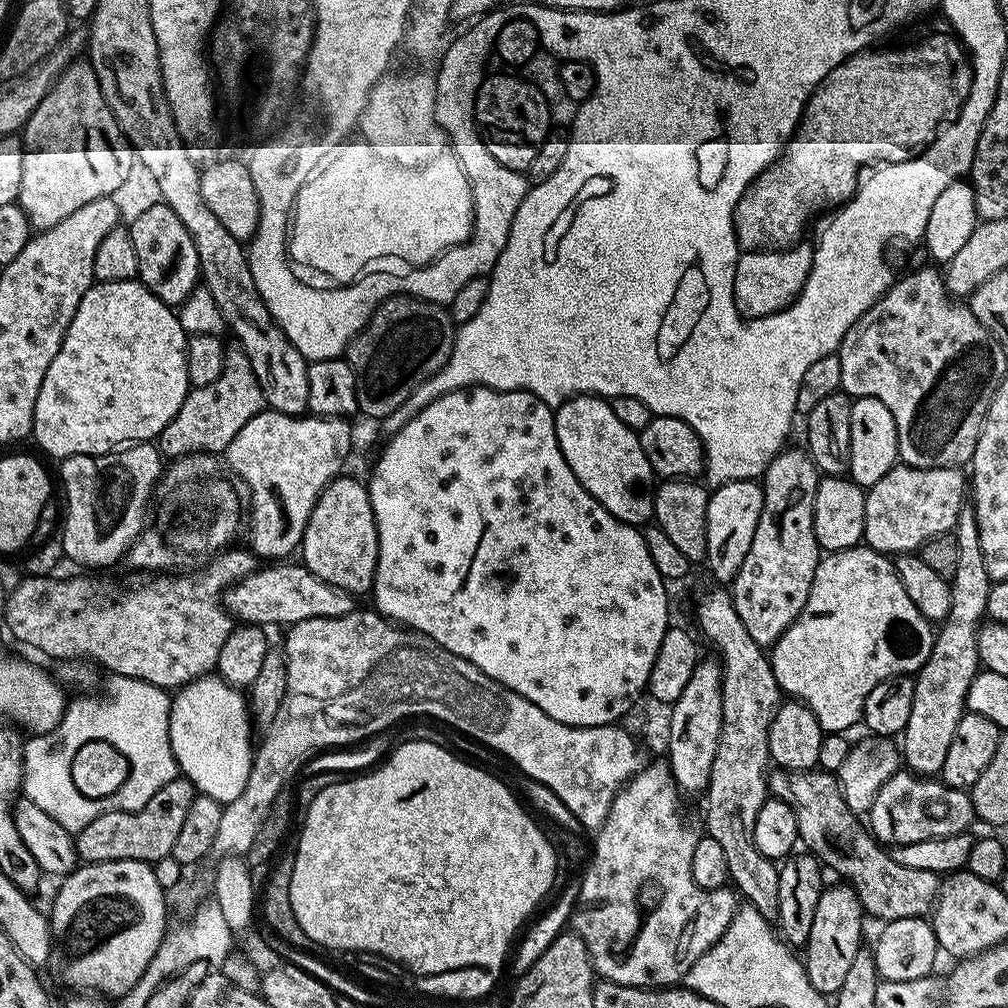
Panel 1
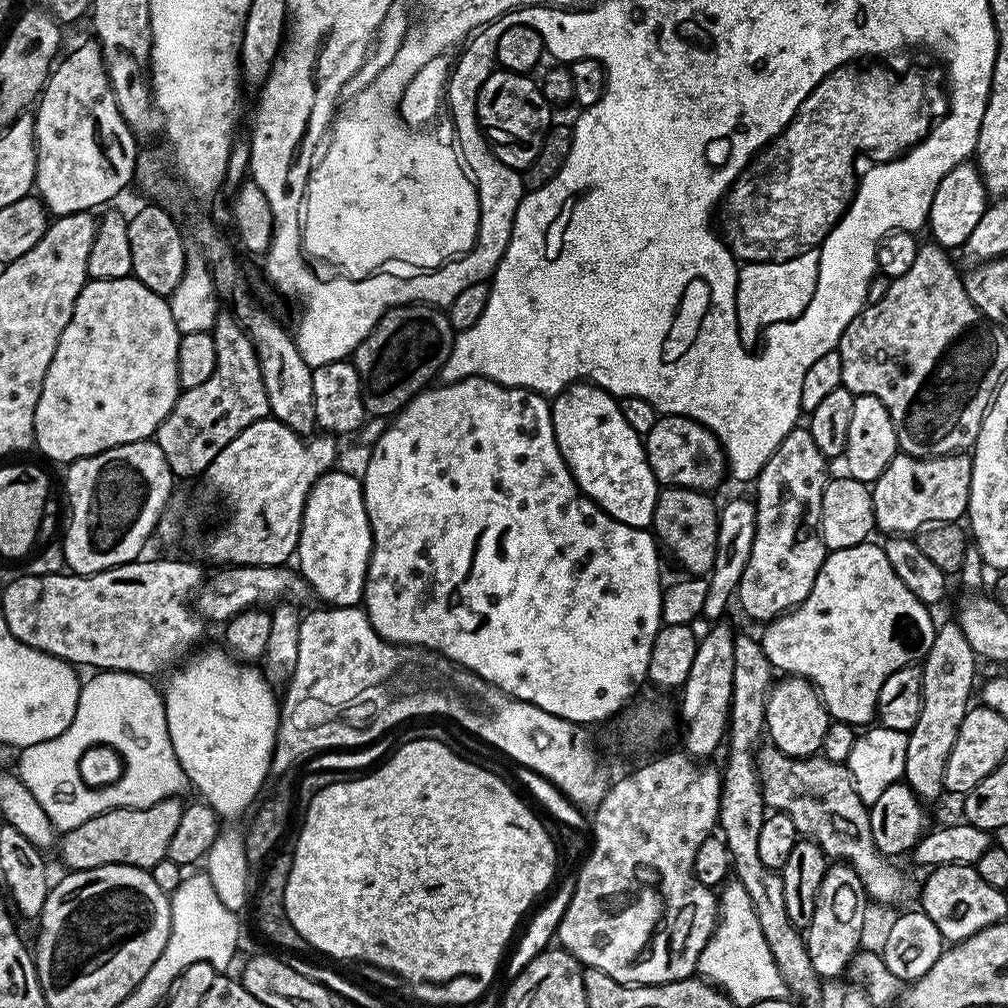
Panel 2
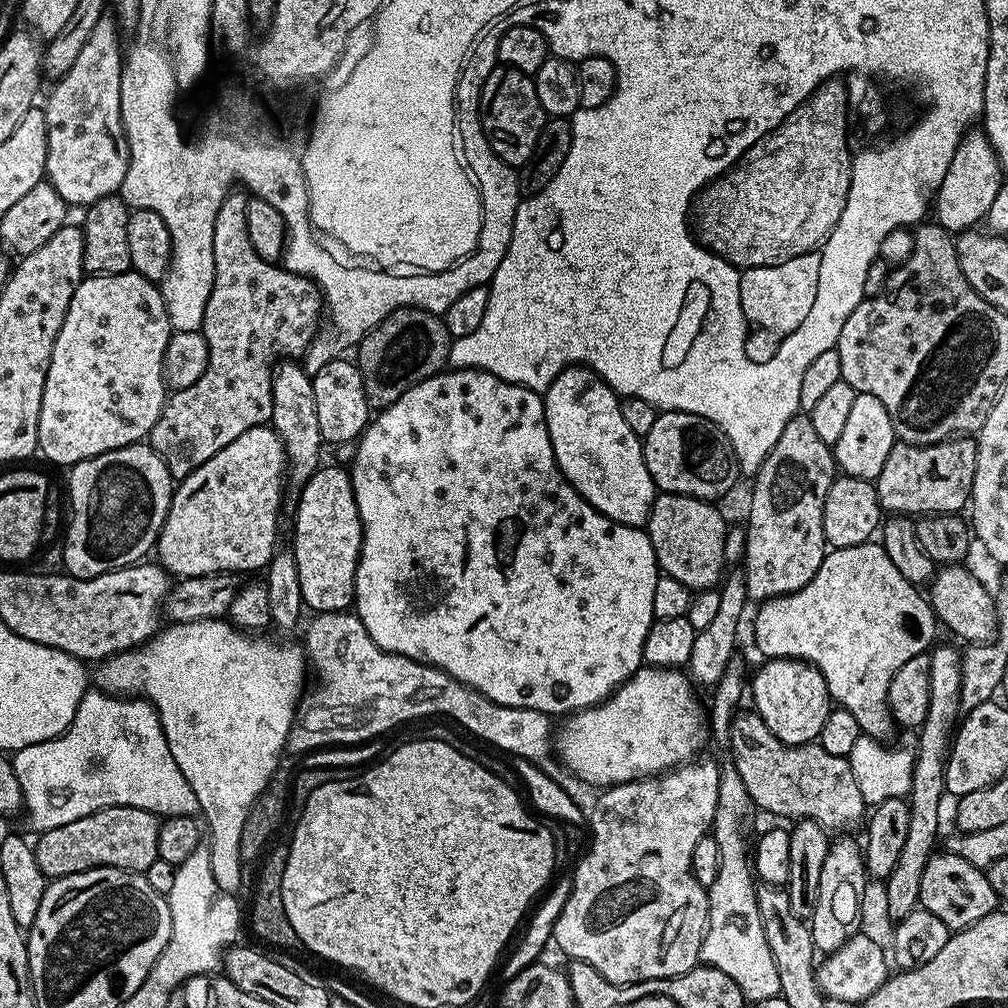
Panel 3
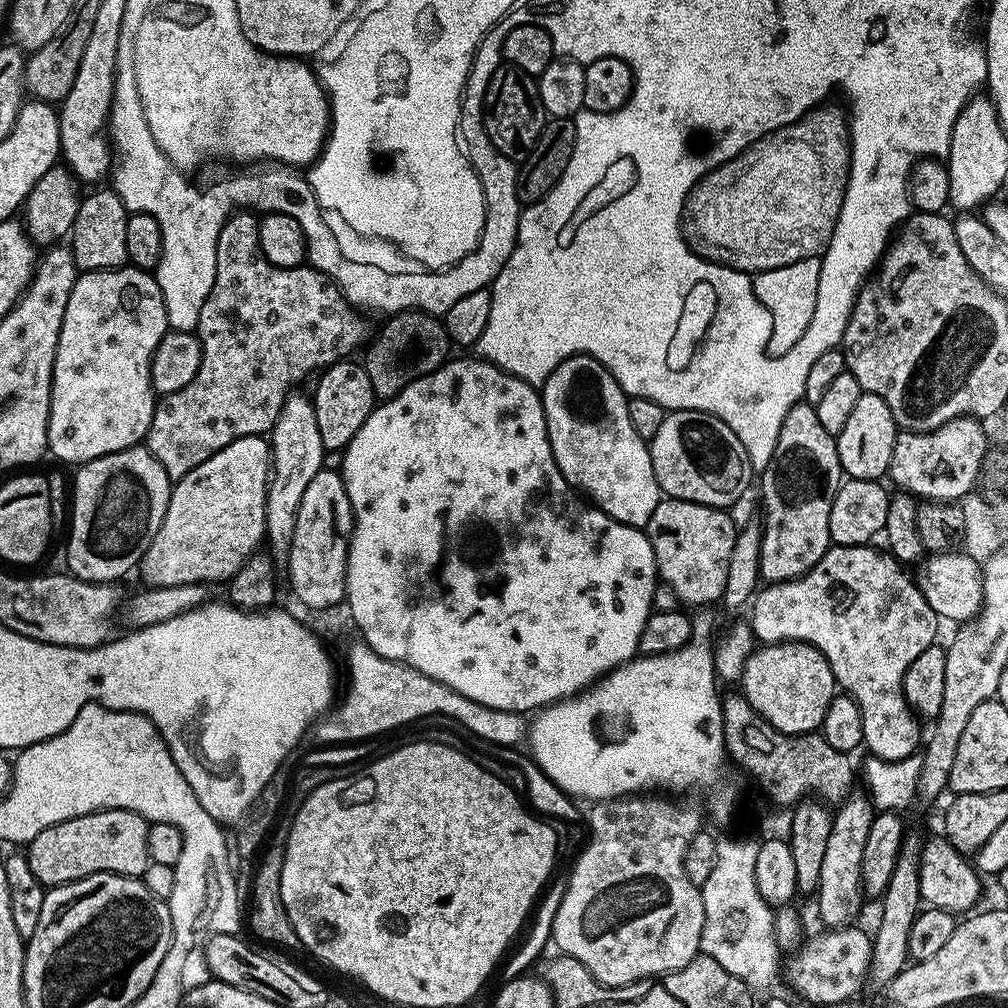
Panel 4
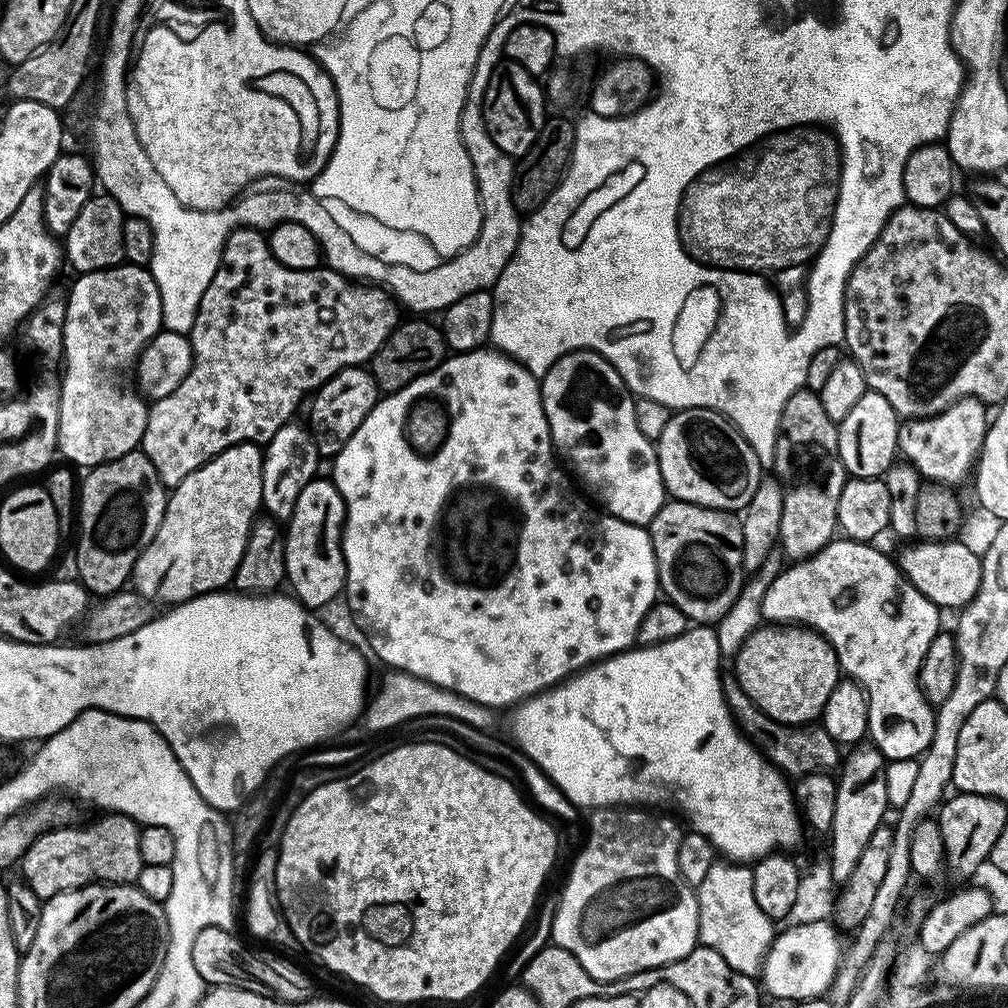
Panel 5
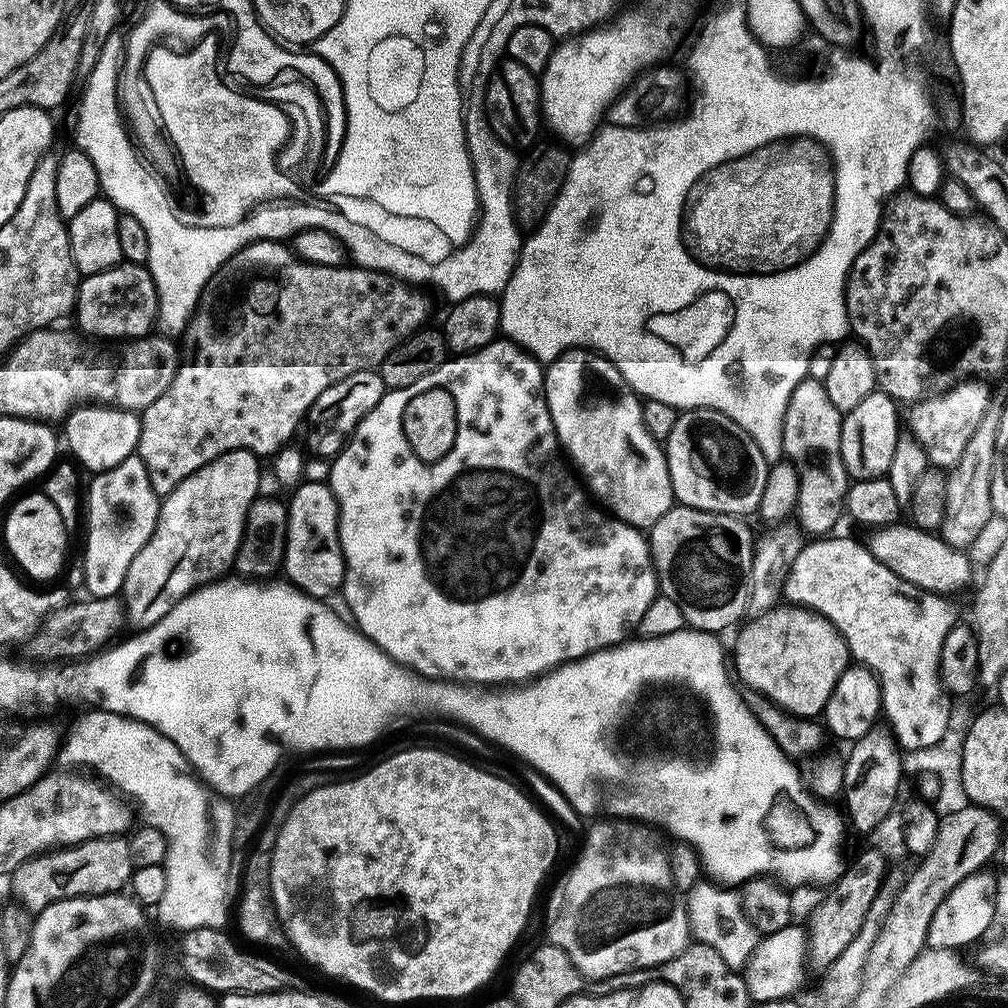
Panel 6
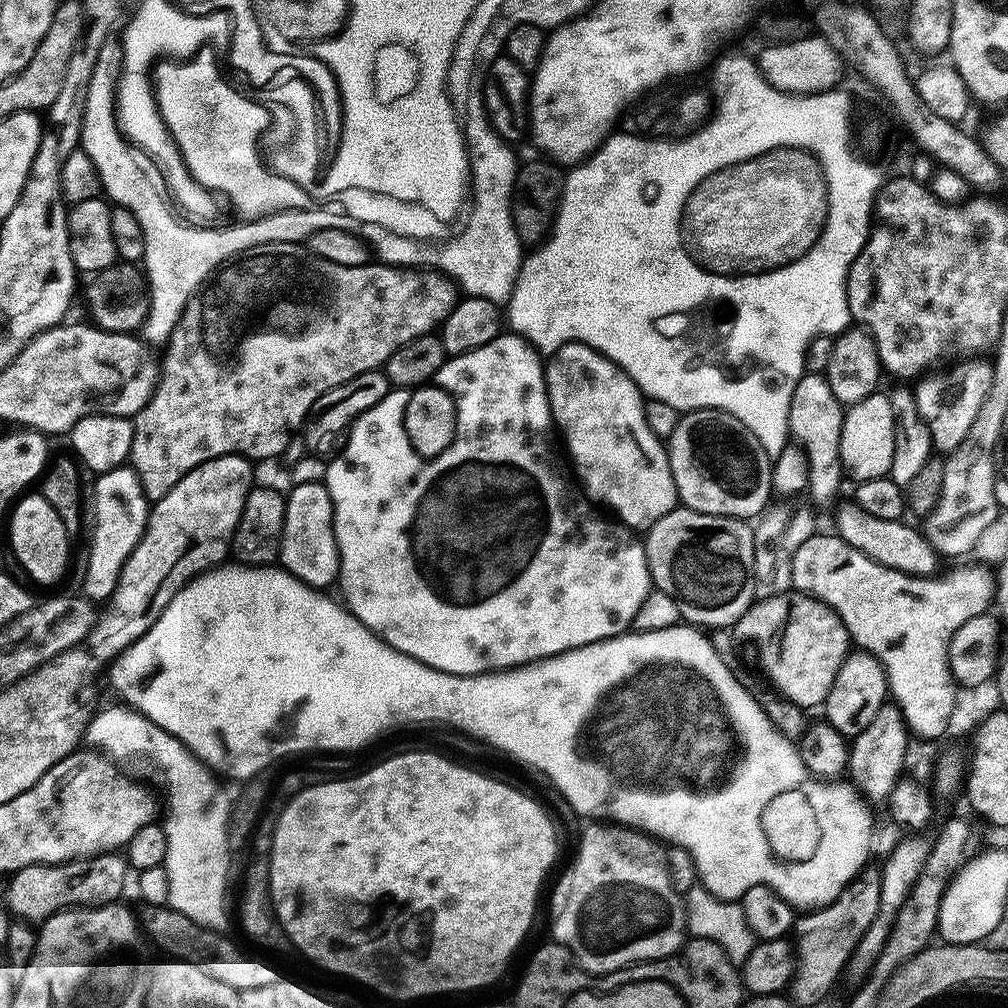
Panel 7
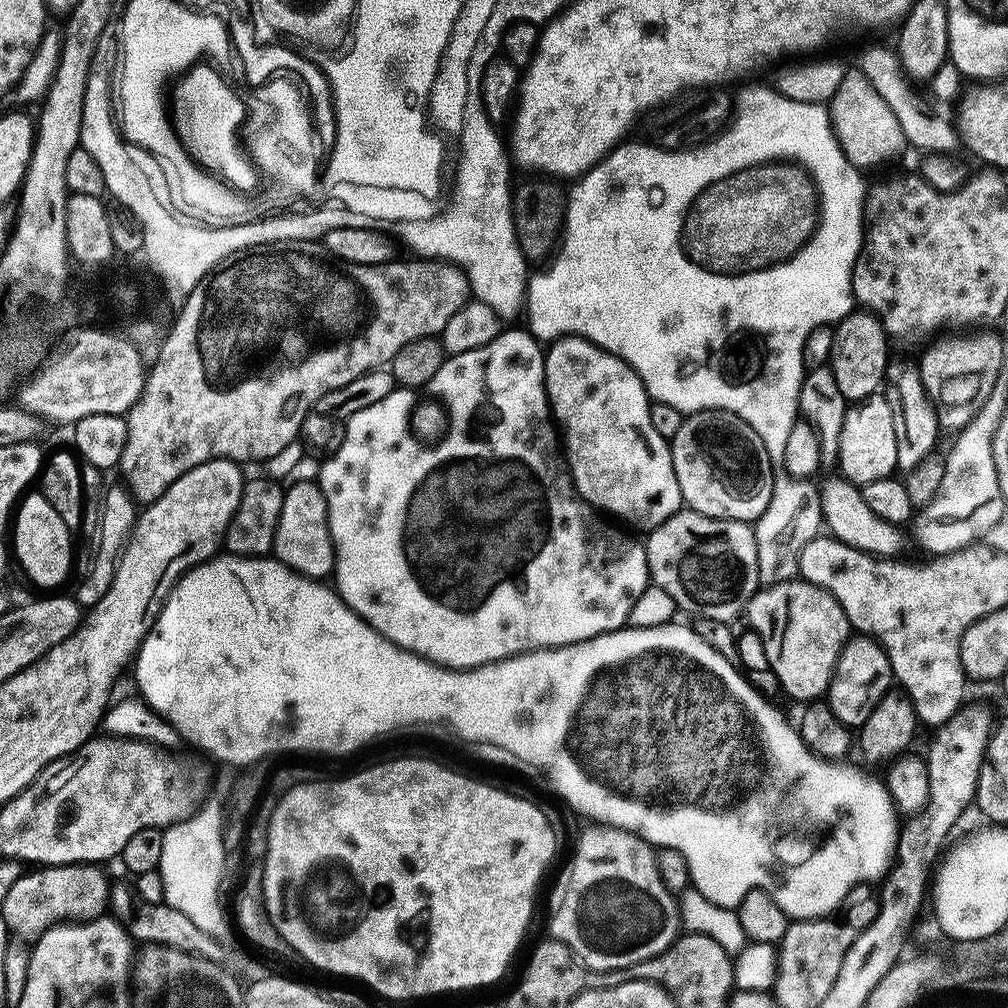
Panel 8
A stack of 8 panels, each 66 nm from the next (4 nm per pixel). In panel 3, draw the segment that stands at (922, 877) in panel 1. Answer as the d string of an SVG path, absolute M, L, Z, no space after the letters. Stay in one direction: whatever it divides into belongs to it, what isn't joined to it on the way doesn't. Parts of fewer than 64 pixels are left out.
M741 716L732 719L731 740L734 762L753 805L772 816L785 816L788 822L813 820L836 834L847 833L865 819L862 790L858 790L858 778L854 778L847 756L830 754L818 742L787 744L770 734L770 726L744 724Z

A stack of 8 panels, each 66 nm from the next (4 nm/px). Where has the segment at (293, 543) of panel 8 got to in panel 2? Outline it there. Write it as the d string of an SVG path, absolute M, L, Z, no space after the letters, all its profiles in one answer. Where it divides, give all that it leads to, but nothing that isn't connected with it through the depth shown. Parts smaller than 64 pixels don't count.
M323 472L306 498L302 514L302 530L298 538L295 559L300 560L298 571L308 583L309 589L321 596L321 601L338 608L354 608L363 601L364 583L368 573L368 563L372 557L372 527L366 514L364 486L359 475L351 476L348 472Z

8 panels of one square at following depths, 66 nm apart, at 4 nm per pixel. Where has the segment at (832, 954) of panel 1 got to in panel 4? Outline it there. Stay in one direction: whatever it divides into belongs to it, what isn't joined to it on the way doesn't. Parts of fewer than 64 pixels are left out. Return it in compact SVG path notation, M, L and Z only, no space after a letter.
M849 795L835 809L832 829L822 861L822 878L818 889L820 920L825 929L847 928L857 919L860 905L866 900L862 887L862 854L866 850L866 837L870 834L874 809L867 795Z

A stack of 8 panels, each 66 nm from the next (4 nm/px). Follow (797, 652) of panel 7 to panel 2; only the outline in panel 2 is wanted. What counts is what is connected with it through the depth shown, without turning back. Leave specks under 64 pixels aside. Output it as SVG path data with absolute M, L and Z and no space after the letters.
M785 675L777 679L768 690L764 726L771 747L787 756L814 756L823 749L826 730L830 723L828 711L820 701L816 688L800 676Z

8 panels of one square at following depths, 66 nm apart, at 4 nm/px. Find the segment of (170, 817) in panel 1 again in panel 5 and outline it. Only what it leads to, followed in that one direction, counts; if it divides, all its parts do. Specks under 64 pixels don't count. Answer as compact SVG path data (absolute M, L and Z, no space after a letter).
M104 814L101 815L101 820L96 820L93 824L84 824L81 828L77 826L65 826L63 828L49 828L47 832L43 832L40 836L36 837L35 842L29 846L28 851L24 853L22 859L19 861L18 869L20 868L22 880L28 884L29 888L34 890L34 894L40 901L46 901L54 898L58 894L62 894L66 890L78 890L87 884L135 884L138 874L144 868L142 862L142 846L140 845L140 829L141 825L137 824L135 820L123 814Z

